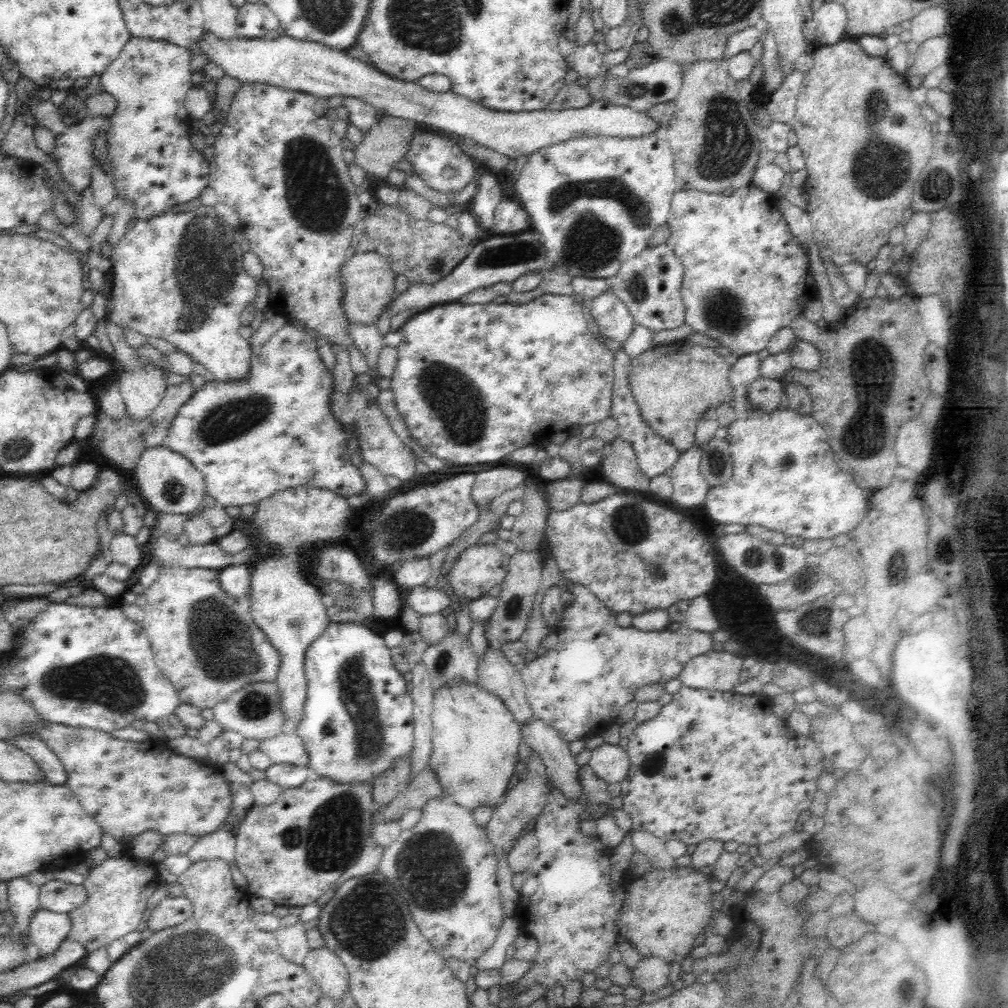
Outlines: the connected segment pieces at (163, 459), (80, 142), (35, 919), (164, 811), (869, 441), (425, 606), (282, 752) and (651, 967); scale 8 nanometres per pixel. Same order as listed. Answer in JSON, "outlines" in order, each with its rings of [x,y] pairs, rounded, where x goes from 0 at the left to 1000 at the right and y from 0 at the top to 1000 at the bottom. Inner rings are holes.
{"outlines":[[[[149,442],[141,446],[133,462],[134,484],[147,504],[154,509],[181,510],[194,508],[205,490],[202,471],[178,448],[164,442]]],[[[87,113],[57,135],[53,158],[64,180],[75,190],[80,191],[90,181],[93,163],[91,138],[99,130],[107,133],[109,126],[109,116]]],[[[38,902],[28,917],[29,928],[38,939],[41,948],[52,946],[69,925],[69,910],[66,906]]],[[[50,717],[48,721],[24,723],[19,728],[35,728],[58,750],[65,766],[65,780],[81,803],[99,819],[102,826],[120,831],[132,831],[151,822],[162,827],[185,826],[202,829],[223,819],[223,813],[231,802],[227,776],[219,768],[220,761],[206,755],[199,760],[196,754],[173,747],[158,733],[147,732],[139,736],[113,732],[109,727],[90,723],[75,722],[62,717]]],[[[895,293],[889,297],[866,296],[854,297],[851,303],[837,308],[837,313],[831,318],[813,325],[796,311],[786,316],[784,324],[790,336],[806,341],[813,350],[814,360],[812,367],[798,368],[784,364],[775,373],[780,379],[793,379],[804,390],[808,407],[805,414],[817,424],[821,431],[822,441],[830,454],[833,454],[855,472],[859,482],[881,482],[887,468],[887,435],[891,425],[899,421],[905,411],[911,411],[917,403],[917,397],[923,391],[923,379],[919,377],[915,351],[922,340],[922,334],[910,311],[907,294]]],[[[413,581],[400,587],[400,599],[410,603],[418,610],[438,607],[446,598],[447,591],[435,581]]],[[[292,725],[278,727],[259,735],[257,746],[262,746],[271,758],[306,759],[306,750],[300,733]]],[[[644,948],[634,953],[628,961],[627,978],[638,984],[653,984],[663,975],[665,956],[651,948]]]]}

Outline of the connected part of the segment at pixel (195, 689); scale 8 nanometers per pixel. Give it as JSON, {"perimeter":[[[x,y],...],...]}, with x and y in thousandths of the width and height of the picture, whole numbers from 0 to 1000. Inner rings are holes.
{"perimeter":[[[163,560],[157,567],[157,573],[142,587],[145,599],[141,601],[144,612],[140,620],[147,630],[154,658],[172,678],[180,696],[200,704],[211,703],[248,677],[275,675],[278,663],[276,646],[260,629],[260,624],[248,614],[248,592],[246,589],[228,592],[222,588],[216,578],[216,569],[215,564]]]}

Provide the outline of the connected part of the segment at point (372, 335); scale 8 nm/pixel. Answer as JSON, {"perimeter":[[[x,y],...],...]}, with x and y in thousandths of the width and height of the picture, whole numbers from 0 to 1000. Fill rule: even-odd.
{"perimeter":[[[345,317],[345,330],[352,342],[352,345],[361,351],[363,358],[368,365],[366,372],[375,372],[374,359],[376,349],[382,345],[382,333],[379,332],[371,321],[361,321],[359,319],[349,319]]]}

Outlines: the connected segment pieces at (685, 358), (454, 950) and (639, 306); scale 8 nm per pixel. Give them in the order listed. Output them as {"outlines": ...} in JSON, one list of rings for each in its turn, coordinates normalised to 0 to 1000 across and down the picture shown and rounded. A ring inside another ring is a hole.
{"outlines":[[[[672,338],[665,342],[651,343],[625,358],[625,385],[640,417],[653,433],[664,437],[676,448],[688,440],[692,418],[702,407],[726,400],[728,384],[723,378],[725,361],[709,345],[701,345],[685,338]]],[[[442,792],[427,793],[419,802],[419,813],[413,821],[399,824],[380,845],[374,864],[391,879],[405,896],[409,912],[417,926],[427,933],[438,952],[462,953],[471,960],[472,953],[492,935],[498,919],[497,885],[493,877],[494,847],[482,824],[472,818],[470,806],[446,797]]],[[[662,240],[643,244],[621,258],[606,279],[605,288],[625,307],[630,321],[641,323],[651,330],[674,325],[680,320],[681,304],[677,299],[679,263]]]]}

